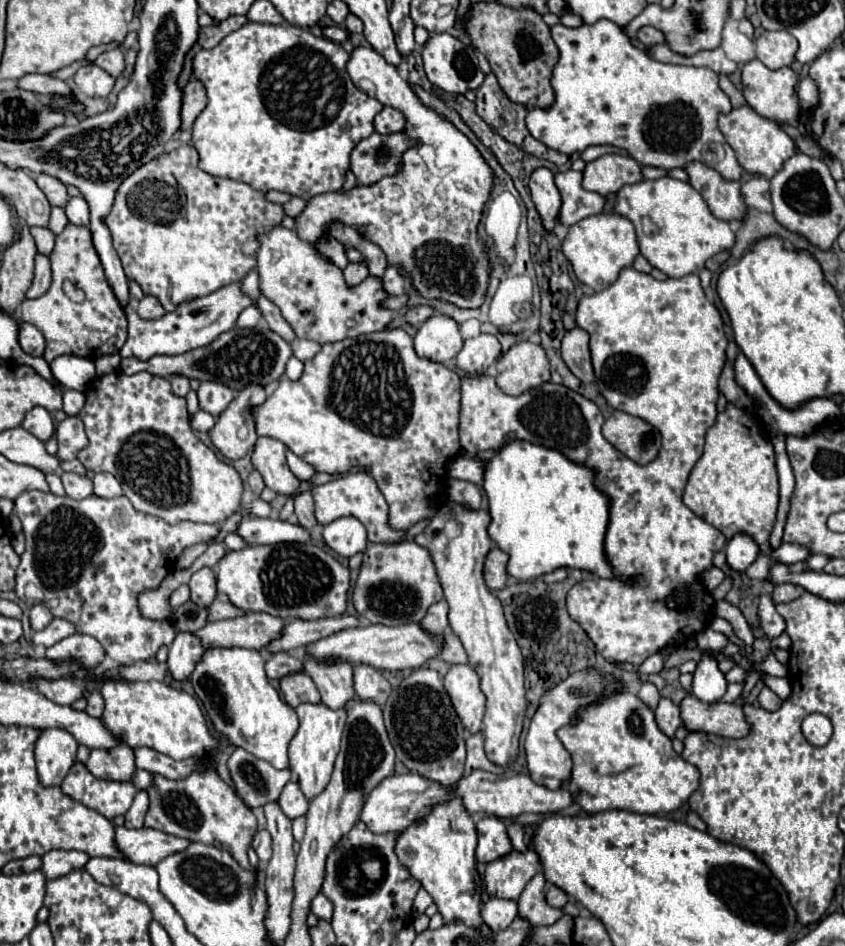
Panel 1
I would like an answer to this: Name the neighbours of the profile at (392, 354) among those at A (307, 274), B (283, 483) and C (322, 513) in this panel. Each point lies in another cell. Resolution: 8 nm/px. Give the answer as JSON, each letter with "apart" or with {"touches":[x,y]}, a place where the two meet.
{"A":{"touches":[354,336]},"B":{"touches":[275,439]},"C":{"touches":[386,502]}}

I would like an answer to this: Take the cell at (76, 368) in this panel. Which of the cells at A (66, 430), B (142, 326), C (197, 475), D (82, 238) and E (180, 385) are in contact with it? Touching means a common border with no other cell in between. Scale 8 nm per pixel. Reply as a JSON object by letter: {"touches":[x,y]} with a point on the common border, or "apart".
{"A":"apart","B":"apart","C":{"touches":[90,384]},"D":{"touches":[74,355]},"E":"apart"}

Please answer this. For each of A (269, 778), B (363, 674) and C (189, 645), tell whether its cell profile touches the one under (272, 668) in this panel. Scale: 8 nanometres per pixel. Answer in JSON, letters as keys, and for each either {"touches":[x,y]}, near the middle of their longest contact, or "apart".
{"A":"apart","B":"apart","C":"apart"}

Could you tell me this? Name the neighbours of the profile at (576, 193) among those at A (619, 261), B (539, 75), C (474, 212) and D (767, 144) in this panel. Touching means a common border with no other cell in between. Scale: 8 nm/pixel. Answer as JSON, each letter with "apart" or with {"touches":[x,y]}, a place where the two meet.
{"A":{"touches":[584,217]},"B":"apart","C":"apart","D":"apart"}

